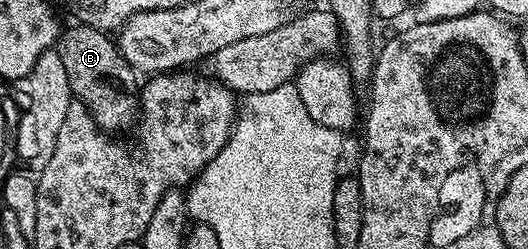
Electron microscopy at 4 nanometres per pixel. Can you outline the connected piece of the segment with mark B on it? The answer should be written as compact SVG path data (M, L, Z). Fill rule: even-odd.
M72 24L61 33L54 49L62 56L62 68L70 80L73 99L81 102L101 128L113 126L116 130L128 130L137 125L141 109L138 97L137 71L122 56L119 45L112 42L107 33L93 26Z

